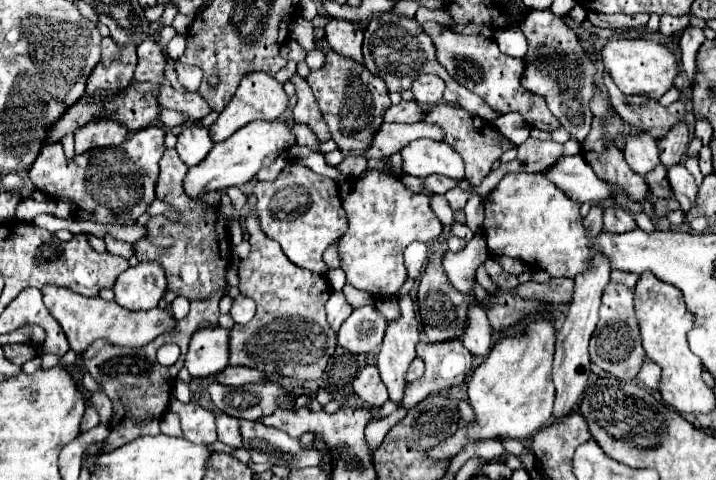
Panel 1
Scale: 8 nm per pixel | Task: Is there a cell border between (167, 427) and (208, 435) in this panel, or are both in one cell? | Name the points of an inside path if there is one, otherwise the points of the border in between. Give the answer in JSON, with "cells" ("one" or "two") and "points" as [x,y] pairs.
{"cells":"two","points":[[170,411],[175,412],[177,414],[177,417],[180,417],[181,427],[183,430],[183,437]]}

